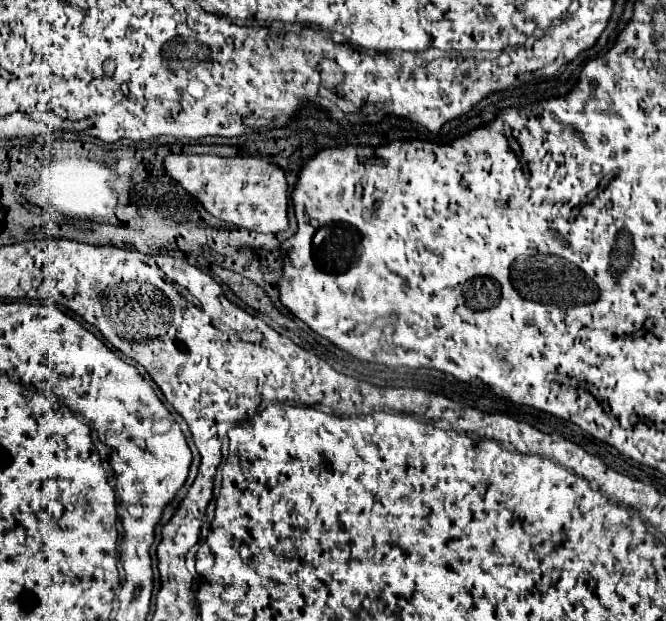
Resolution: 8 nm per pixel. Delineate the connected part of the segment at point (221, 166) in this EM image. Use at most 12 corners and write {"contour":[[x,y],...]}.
{"contour":[[168,155],[222,221],[288,229],[284,171],[260,156]]}

